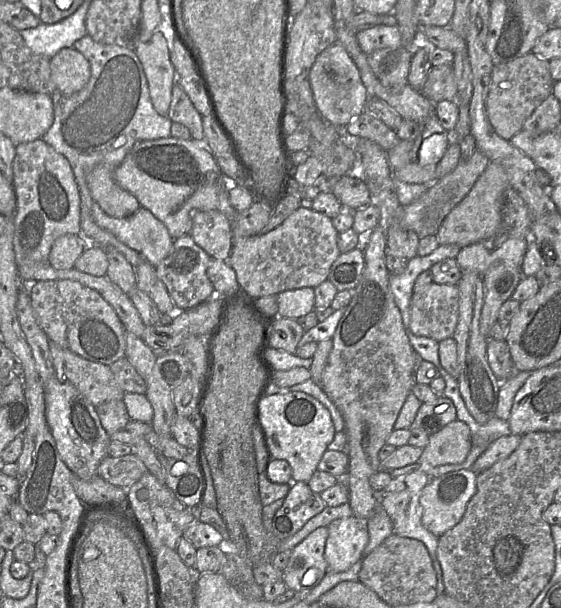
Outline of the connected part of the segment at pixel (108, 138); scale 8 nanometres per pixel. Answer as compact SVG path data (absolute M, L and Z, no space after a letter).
M86 35L72 47L88 60L90 79L79 92L65 95L56 90L51 95L54 122L41 139L63 155L72 168L80 199L81 235L89 244L117 249L136 268L143 257L94 222L91 216L94 200L86 176L98 164L116 168L138 142L170 137L172 121L154 109L143 67L130 45L102 44Z

